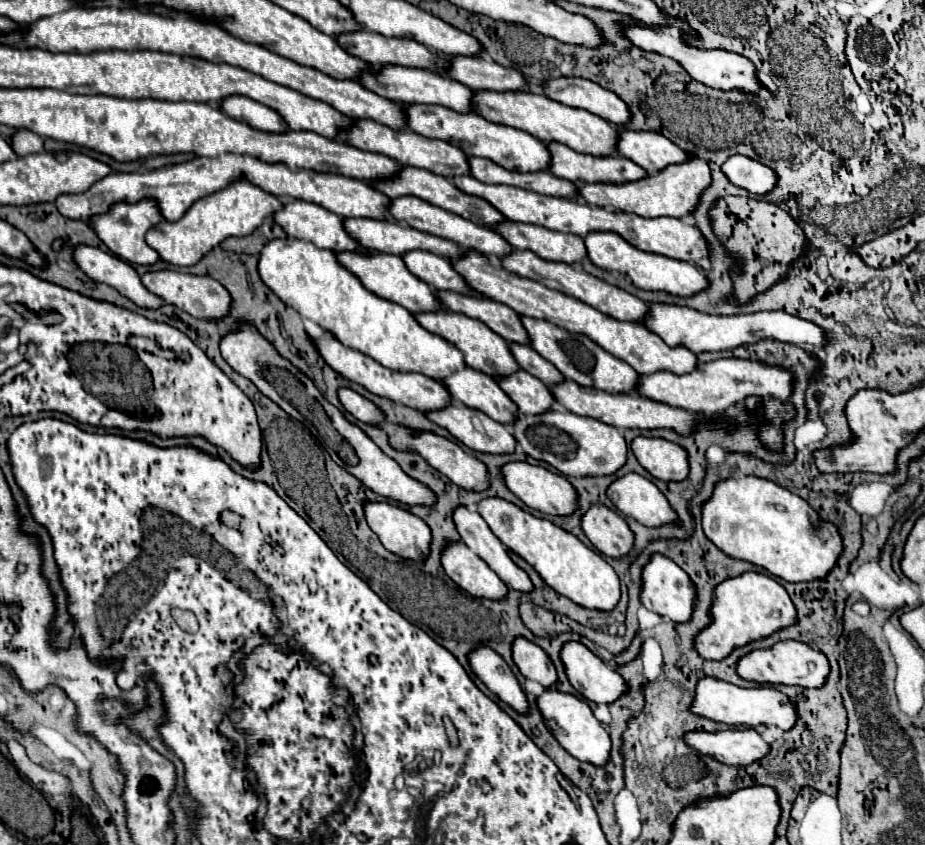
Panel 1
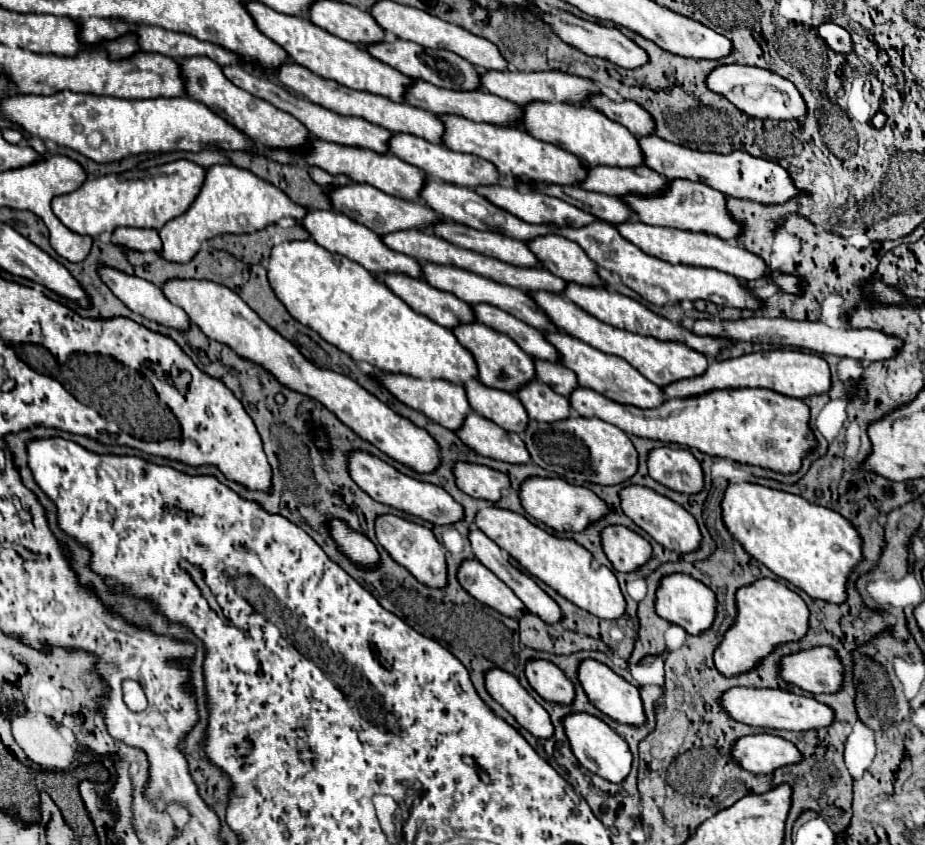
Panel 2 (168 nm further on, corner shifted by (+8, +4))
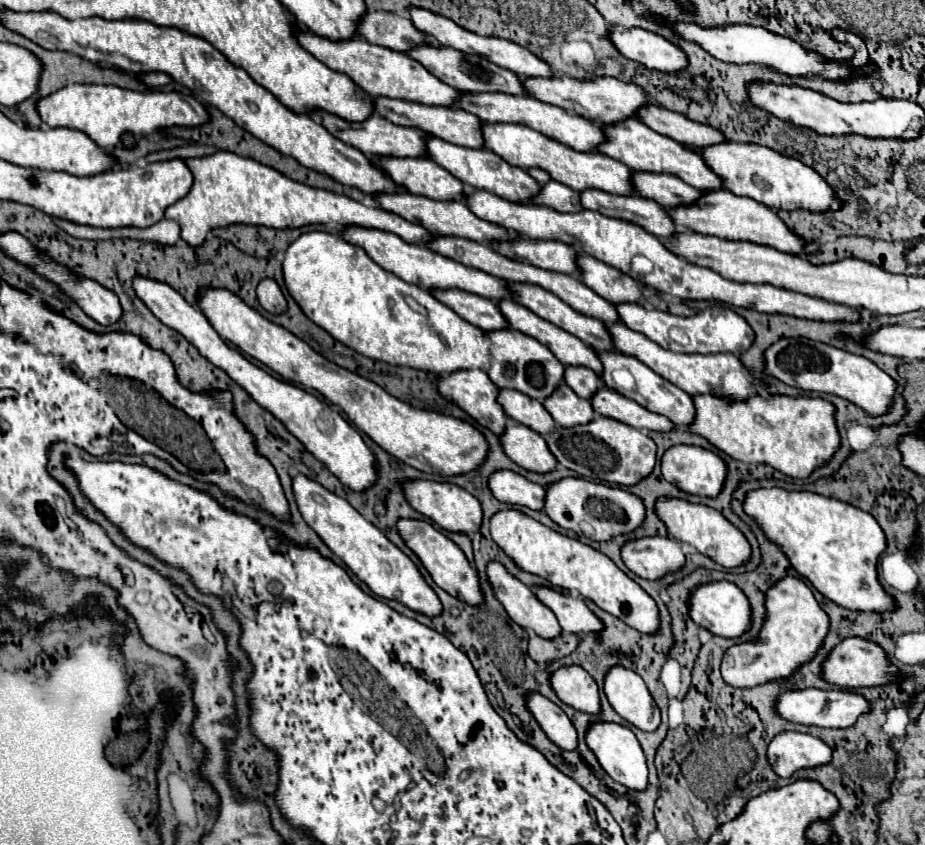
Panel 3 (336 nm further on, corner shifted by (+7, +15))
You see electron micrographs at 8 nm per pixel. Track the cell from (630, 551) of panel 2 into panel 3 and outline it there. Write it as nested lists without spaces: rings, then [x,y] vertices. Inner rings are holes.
[[[640,537],[630,539],[620,549],[624,565],[644,579],[658,579],[668,571],[684,565],[680,543],[670,537]]]

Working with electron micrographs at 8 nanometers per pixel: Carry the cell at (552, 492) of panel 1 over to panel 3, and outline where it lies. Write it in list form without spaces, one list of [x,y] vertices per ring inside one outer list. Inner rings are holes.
[[[564,477],[546,485],[544,513],[564,529],[594,541],[608,541],[618,533],[636,529],[644,519],[644,505],[636,495],[624,489],[608,487],[604,483],[594,483],[580,477]]]

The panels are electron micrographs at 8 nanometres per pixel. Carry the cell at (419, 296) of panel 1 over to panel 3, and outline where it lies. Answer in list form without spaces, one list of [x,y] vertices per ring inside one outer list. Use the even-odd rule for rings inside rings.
[[[430,289],[430,293],[440,303],[450,307],[456,315],[460,315],[464,321],[468,321],[478,329],[492,331],[492,329],[508,327],[504,315],[500,313],[498,305],[492,299],[462,289]]]

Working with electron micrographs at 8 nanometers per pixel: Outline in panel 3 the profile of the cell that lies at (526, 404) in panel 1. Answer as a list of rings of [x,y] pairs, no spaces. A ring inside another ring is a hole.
[[[558,385],[552,395],[548,395],[542,405],[552,415],[558,425],[582,425],[594,417],[592,405],[588,399],[578,397],[568,385]]]

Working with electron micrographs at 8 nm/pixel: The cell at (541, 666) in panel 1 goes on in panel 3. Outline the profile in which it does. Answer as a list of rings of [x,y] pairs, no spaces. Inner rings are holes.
[[[568,665],[552,671],[550,687],[566,705],[592,715],[600,713],[598,685],[580,665]]]

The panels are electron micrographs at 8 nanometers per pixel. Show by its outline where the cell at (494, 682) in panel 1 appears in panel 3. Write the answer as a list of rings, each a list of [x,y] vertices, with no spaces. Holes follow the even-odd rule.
[[[530,691],[526,695],[526,707],[542,727],[542,731],[562,749],[576,749],[576,729],[566,717],[566,713],[540,695],[538,691]]]

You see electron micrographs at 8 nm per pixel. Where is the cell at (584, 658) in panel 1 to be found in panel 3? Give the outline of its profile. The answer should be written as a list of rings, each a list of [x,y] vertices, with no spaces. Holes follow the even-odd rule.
[[[614,665],[604,675],[604,693],[612,709],[642,731],[654,731],[660,725],[656,707],[644,679],[622,665]]]

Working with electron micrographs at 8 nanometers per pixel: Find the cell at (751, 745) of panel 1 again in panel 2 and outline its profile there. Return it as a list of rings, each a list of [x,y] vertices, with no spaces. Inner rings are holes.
[[[757,734],[739,738],[733,748],[733,758],[753,774],[771,774],[777,768],[799,764],[803,754],[795,748],[795,744],[779,736]]]

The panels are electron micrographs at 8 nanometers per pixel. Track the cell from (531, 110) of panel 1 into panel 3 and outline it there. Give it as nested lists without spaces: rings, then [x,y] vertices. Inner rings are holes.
[[[628,117],[624,121],[616,121],[616,123],[602,123],[600,125],[602,133],[604,133],[604,141],[596,147],[600,153],[624,163],[626,167],[634,169],[634,171],[652,171],[652,173],[672,173],[680,179],[684,179],[688,185],[696,187],[696,189],[720,189],[720,177],[716,177],[702,161],[702,157],[686,147],[682,147],[680,143],[672,141],[670,137],[664,137],[656,131],[652,131],[650,127],[646,127],[642,121],[638,121],[636,117]]]

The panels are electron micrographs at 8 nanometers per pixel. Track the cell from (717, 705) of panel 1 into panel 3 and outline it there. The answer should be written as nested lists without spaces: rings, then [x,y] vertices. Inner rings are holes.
[[[794,689],[794,691],[784,691],[776,697],[774,701],[776,713],[792,723],[804,723],[804,725],[816,725],[816,727],[852,727],[856,723],[856,717],[864,711],[868,711],[868,703],[862,695],[842,691],[842,689],[832,689],[832,691],[820,691],[820,689]]]

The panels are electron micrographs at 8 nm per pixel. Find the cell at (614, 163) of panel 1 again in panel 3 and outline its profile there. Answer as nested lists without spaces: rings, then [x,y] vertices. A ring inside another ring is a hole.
[[[632,171],[632,187],[640,197],[652,199],[662,207],[672,205],[688,205],[700,197],[700,191],[684,183],[680,177],[670,173],[648,173],[648,171]]]

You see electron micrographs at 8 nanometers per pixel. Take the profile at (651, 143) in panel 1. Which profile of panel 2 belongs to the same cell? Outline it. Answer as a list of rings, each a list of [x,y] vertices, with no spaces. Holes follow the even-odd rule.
[[[643,136],[643,138],[639,138],[639,142],[641,142],[641,150],[645,154],[645,164],[651,170],[659,172],[667,180],[685,178],[685,180],[703,182],[727,196],[747,198],[747,200],[753,200],[759,204],[785,204],[791,198],[797,198],[803,194],[795,186],[793,178],[789,176],[789,172],[783,166],[779,166],[777,162],[765,160],[765,158],[755,158],[742,150],[729,152],[729,154],[701,152],[701,150],[683,148],[679,144],[671,144],[659,136]]]

